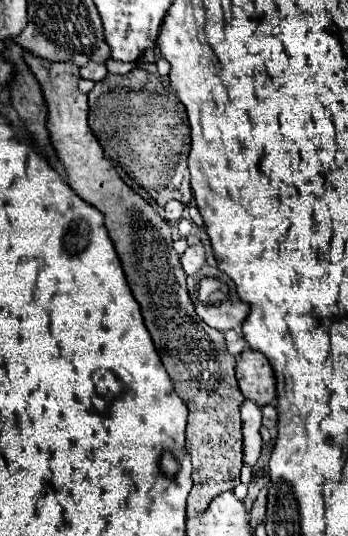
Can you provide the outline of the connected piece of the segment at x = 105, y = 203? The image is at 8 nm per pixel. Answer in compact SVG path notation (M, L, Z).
M24 53L26 63L30 65L32 73L42 85L42 93L48 105L48 131L52 145L56 149L56 155L60 163L64 165L68 173L68 183L70 187L90 205L94 205L98 211L104 213L106 217L106 229L110 233L110 239L114 241L114 247L118 251L118 257L122 261L126 279L130 283L130 289L136 297L136 301L142 307L142 317L144 323L152 335L152 341L156 345L156 351L174 383L176 393L180 399L186 403L190 415L188 415L188 425L186 425L186 451L192 457L192 491L188 495L188 519L200 517L210 501L216 495L222 495L224 491L234 489L240 485L240 467L242 467L242 421L240 421L240 407L244 403L244 395L238 389L236 377L234 377L234 367L236 359L226 351L224 335L212 327L208 327L202 319L198 319L188 291L186 291L186 273L180 267L180 255L172 249L172 237L170 237L170 227L164 221L164 217L152 209L152 205L140 197L132 187L128 187L112 167L112 163L104 157L104 151L94 137L92 129L88 127L88 97L78 91L78 81L80 81L80 67L74 63L50 63L44 59L38 59L36 55Z

